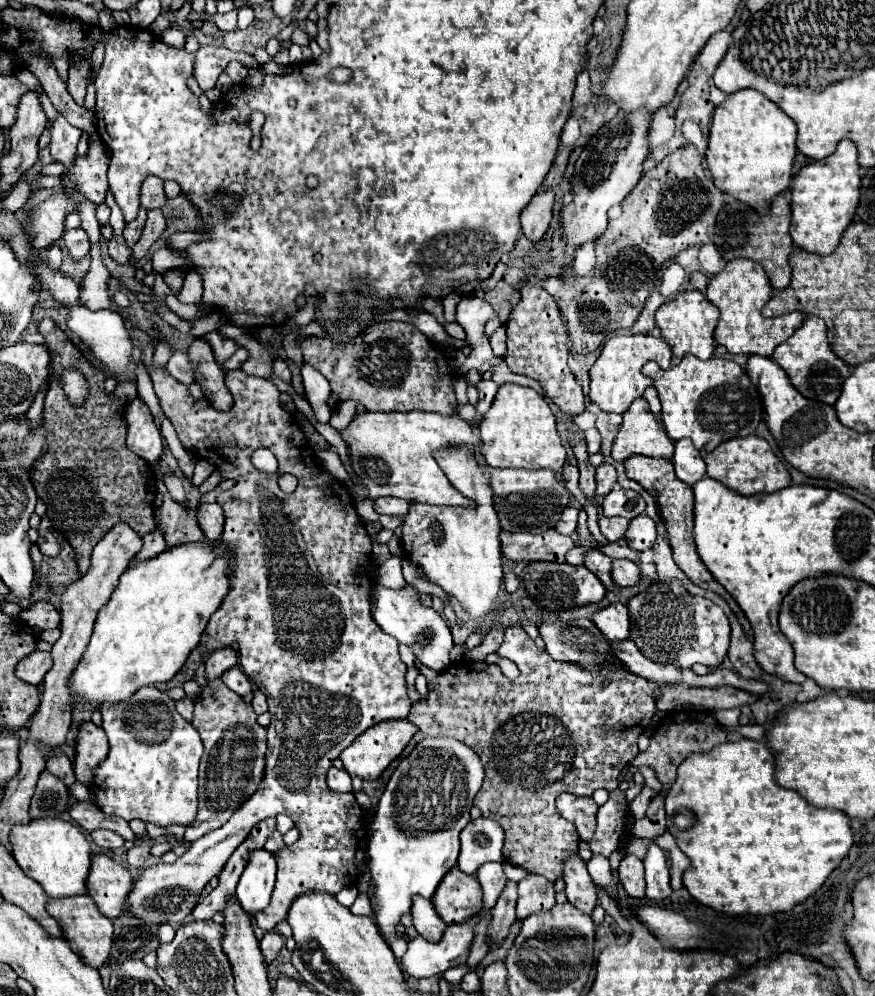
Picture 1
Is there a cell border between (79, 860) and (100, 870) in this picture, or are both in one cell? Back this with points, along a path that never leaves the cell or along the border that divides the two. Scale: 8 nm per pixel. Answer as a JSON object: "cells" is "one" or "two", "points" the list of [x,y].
{"cells":"two","points":[[89,895],[87,879],[88,874],[90,873],[92,855]]}

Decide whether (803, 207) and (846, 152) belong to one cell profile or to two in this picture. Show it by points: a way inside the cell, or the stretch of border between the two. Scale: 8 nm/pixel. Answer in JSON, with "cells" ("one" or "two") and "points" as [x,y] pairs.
{"cells":"one","points":[[810,196],[835,180],[835,166]]}

